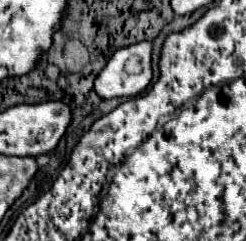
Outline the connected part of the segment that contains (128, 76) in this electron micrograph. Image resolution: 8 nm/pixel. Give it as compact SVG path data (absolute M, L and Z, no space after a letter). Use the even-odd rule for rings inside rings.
M141 41L129 47L119 49L109 63L105 65L105 69L97 75L95 79L95 91L103 97L103 99L113 99L113 97L135 97L141 91L145 91L153 79L153 71L151 71L151 49L153 43L151 41ZM131 55L137 55L141 59L141 71L137 73L129 73L125 69L127 61Z

